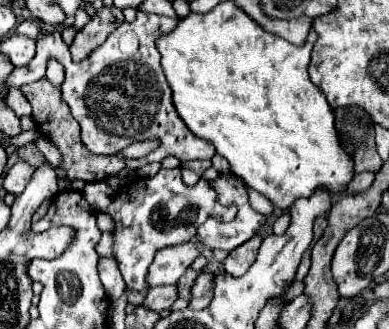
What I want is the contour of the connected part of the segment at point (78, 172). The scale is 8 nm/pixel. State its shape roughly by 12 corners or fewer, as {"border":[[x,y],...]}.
{"border":[[47,78],[21,86],[41,136],[61,152],[69,180],[97,182],[125,168],[97,156],[61,90]]}

